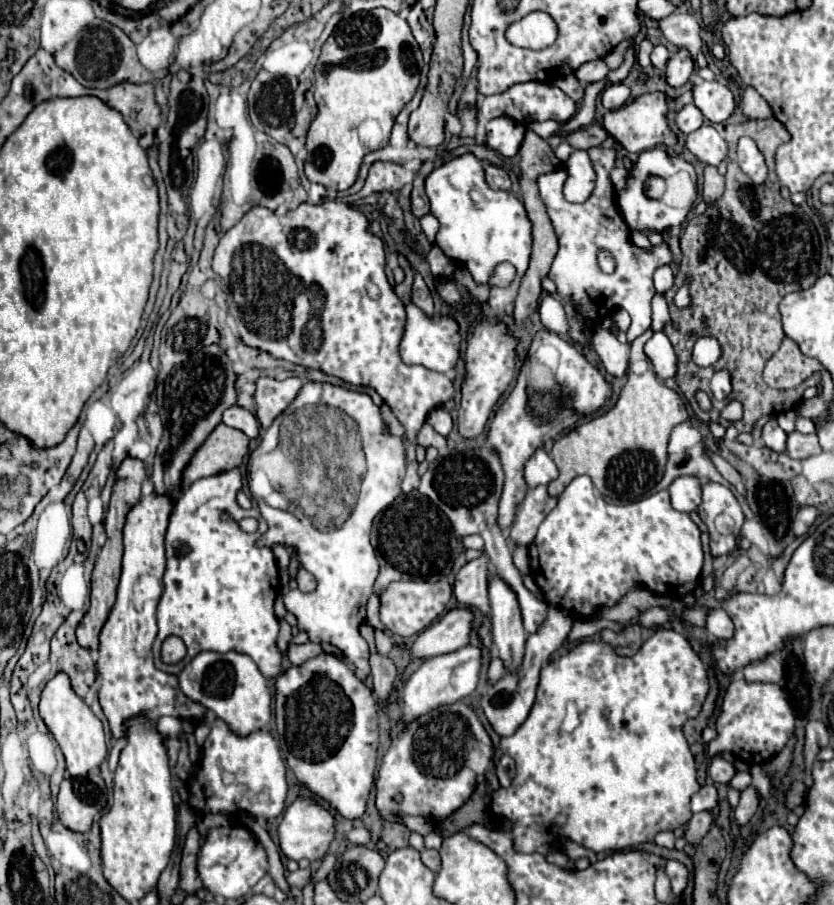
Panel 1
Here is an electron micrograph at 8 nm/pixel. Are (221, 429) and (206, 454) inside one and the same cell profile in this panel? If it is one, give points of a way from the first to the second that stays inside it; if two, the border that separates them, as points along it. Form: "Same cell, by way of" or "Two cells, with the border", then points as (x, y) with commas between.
Same cell, by way of (211, 441)

